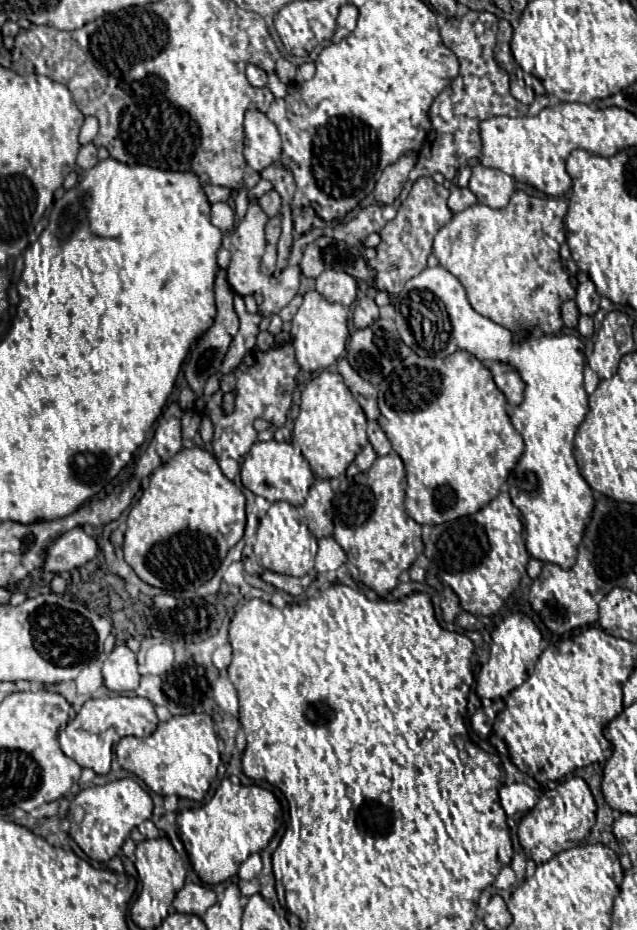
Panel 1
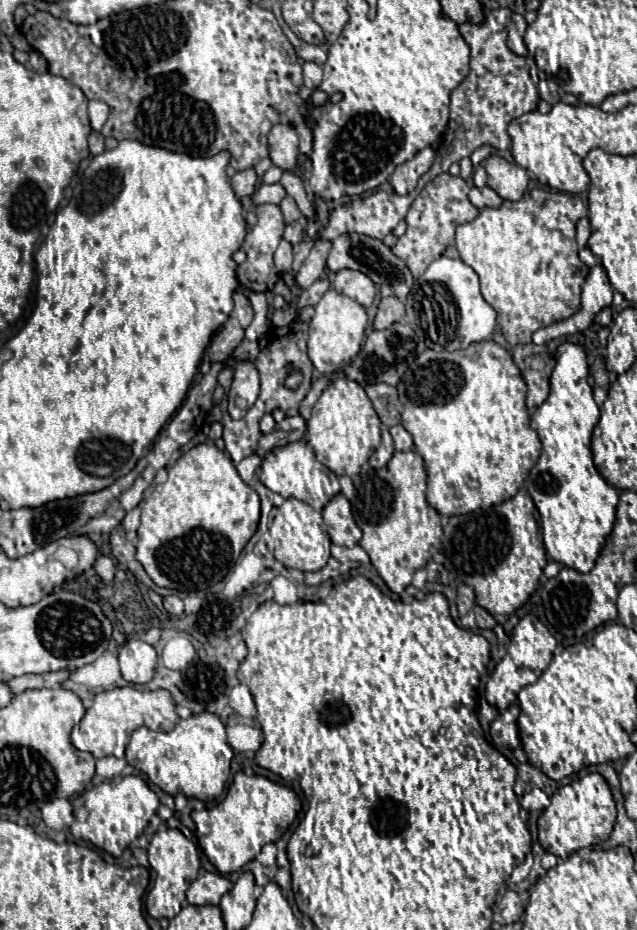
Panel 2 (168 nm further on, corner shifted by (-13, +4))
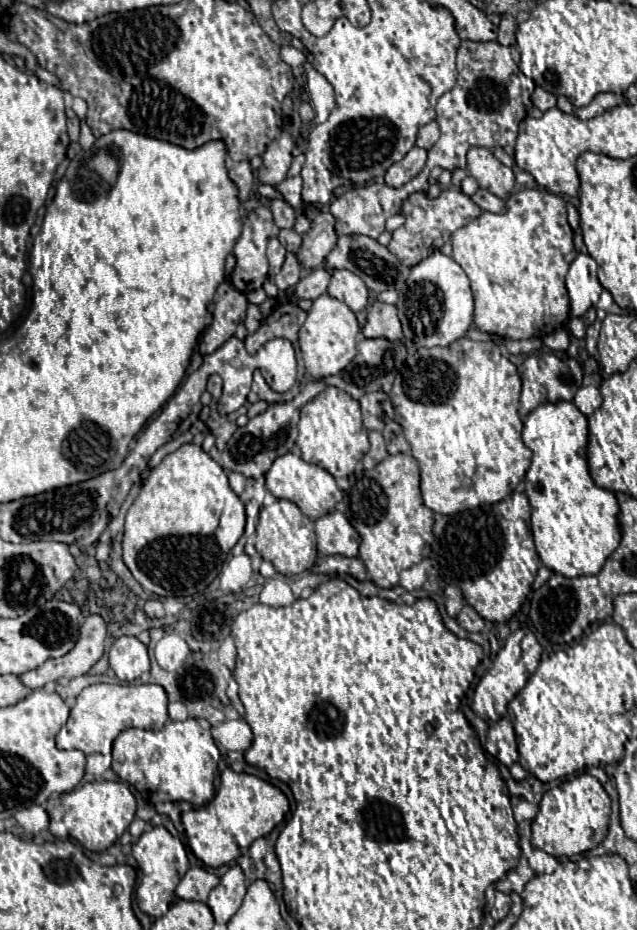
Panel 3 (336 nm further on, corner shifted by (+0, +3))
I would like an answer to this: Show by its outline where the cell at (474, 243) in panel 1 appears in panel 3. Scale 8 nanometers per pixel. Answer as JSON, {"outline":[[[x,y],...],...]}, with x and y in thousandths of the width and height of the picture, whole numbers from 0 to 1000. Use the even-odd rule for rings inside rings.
{"outline":[[[821,203],[802,208],[796,212],[793,229],[780,231],[758,227],[746,238],[708,253],[708,263],[711,278],[739,300],[746,319],[746,349],[752,356],[786,360],[793,365],[830,365],[856,362],[890,347],[893,317],[887,311],[887,296],[906,272],[900,268],[900,248],[890,240],[890,218],[884,212],[856,203]]]}

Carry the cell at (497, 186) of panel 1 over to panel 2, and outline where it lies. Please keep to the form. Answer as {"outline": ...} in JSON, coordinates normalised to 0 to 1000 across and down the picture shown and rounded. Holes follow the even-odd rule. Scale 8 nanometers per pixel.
{"outline":[[[766,168],[760,172],[766,185],[766,200],[776,202],[791,215],[816,215],[829,202],[829,187],[807,174],[797,174],[788,168]]]}

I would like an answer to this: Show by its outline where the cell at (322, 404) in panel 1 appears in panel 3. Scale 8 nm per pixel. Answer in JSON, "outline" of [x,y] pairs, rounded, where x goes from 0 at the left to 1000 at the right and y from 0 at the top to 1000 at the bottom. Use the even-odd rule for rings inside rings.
{"outline":[[[513,416],[473,440],[466,478],[482,498],[501,500],[523,513],[545,513],[554,509],[560,496],[576,487],[579,472],[567,453],[564,433],[535,418]]]}

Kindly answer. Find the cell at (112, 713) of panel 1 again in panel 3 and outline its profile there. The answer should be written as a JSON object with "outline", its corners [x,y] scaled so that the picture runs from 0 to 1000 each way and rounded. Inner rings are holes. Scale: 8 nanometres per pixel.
{"outline":[[[159,734],[159,737],[140,737],[124,745],[121,756],[111,762],[105,784],[111,790],[115,805],[130,808],[133,812],[143,812],[143,810],[174,812],[174,801],[190,786],[203,782],[250,786],[256,784],[259,775],[262,775],[262,747],[253,737],[165,737]]]}

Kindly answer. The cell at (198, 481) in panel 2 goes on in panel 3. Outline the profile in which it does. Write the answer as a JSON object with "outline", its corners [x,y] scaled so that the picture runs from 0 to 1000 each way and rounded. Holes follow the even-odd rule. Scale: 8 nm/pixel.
{"outline":[[[294,476],[265,487],[224,519],[221,530],[196,556],[193,603],[224,633],[253,642],[290,642],[319,635],[347,614],[347,608],[375,582],[385,567],[385,543],[366,530],[353,504],[312,478]]]}

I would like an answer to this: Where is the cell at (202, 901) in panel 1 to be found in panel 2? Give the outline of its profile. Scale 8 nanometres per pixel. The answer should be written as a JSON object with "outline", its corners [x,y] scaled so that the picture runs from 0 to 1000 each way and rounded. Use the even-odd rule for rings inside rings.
{"outline":[[[320,938],[298,951],[298,955],[292,957],[292,966],[298,972],[308,974],[320,974],[320,972],[342,974],[345,966],[352,963],[352,959],[358,959],[358,955],[364,955],[364,948],[358,944],[345,940]]]}

